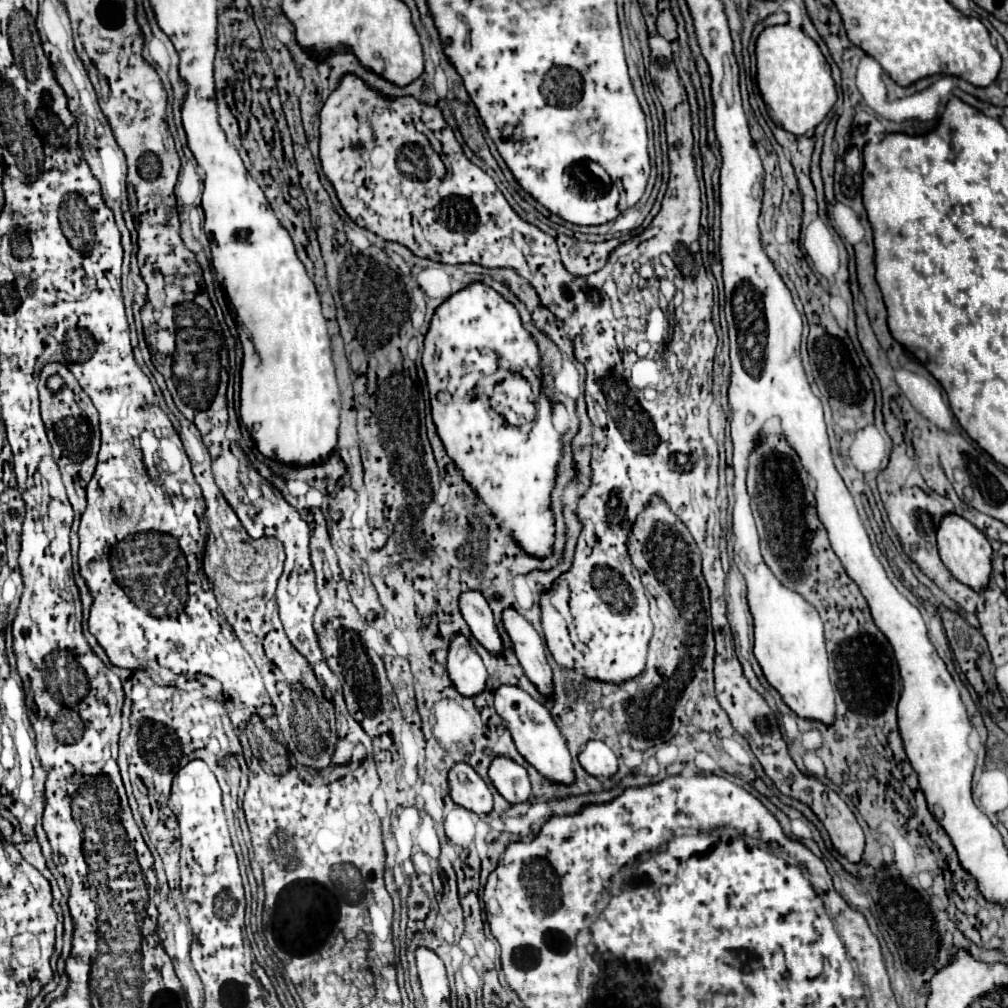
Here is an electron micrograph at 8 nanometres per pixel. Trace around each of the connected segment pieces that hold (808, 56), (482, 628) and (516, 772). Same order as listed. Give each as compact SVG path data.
M790 25L766 27L756 39L756 81L770 119L794 135L806 135L826 117L836 101L836 87L820 47Z
M468 591L462 593L460 597L460 611L474 635L474 639L494 657L504 655L504 645L502 639L496 631L496 623L492 617L492 609L488 607L486 599L478 591Z
M496 757L490 765L490 781L496 791L510 803L524 803L530 797L530 779L522 765L506 757Z

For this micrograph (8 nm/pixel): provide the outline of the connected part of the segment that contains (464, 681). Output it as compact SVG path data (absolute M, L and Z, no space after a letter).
M454 635L450 643L448 677L464 697L474 697L486 689L486 667L464 635Z

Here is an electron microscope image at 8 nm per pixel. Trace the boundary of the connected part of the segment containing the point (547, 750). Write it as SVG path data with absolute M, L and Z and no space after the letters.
M502 685L496 689L494 693L494 707L496 713L506 721L508 731L512 733L512 739L516 743L518 753L548 781L556 783L556 785L572 785L574 783L574 769L572 769L572 759L566 747L566 741L560 733L560 729L556 727L552 715L548 713L548 709L534 701L526 691L522 691L520 687L514 685Z

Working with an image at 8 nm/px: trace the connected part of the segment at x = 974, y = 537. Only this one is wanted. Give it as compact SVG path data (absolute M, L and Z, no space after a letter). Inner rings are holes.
M956 513L944 515L940 519L938 529L936 529L936 543L938 543L938 553L940 553L942 563L950 569L950 573L960 583L966 583L976 591L986 589L988 579L990 579L990 571L992 571L992 565L990 565L992 547L990 547L988 539L970 521L966 521L964 517L960 517Z

